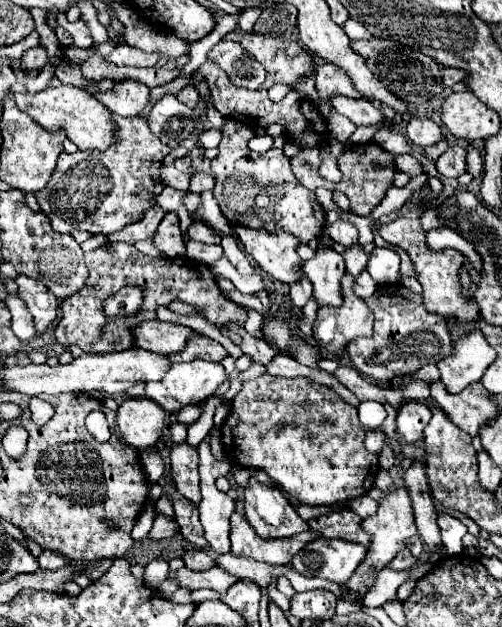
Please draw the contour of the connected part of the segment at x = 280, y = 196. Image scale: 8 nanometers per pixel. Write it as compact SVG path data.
M224 120L222 142L218 156L212 160L212 174L216 178L214 196L222 208L222 214L232 224L246 224L268 232L290 232L302 244L312 238L320 238L326 226L326 212L316 202L314 192L306 190L290 170L290 158L282 148L272 148L264 154L256 154L248 148L248 140L254 130L234 120Z

